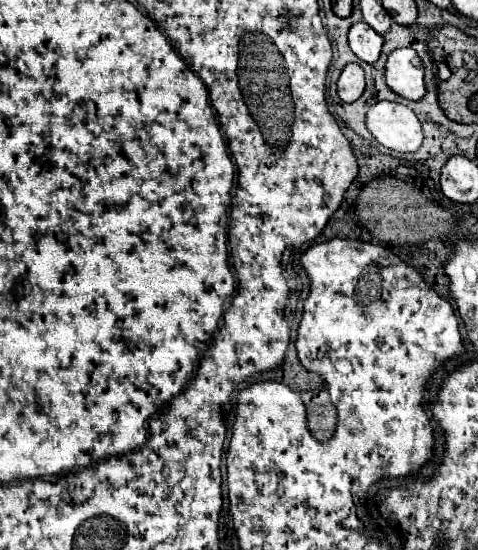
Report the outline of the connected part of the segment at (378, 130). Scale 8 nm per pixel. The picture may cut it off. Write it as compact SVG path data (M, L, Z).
M397 102L373 104L365 124L381 146L395 152L415 152L423 142L419 118L407 106Z

